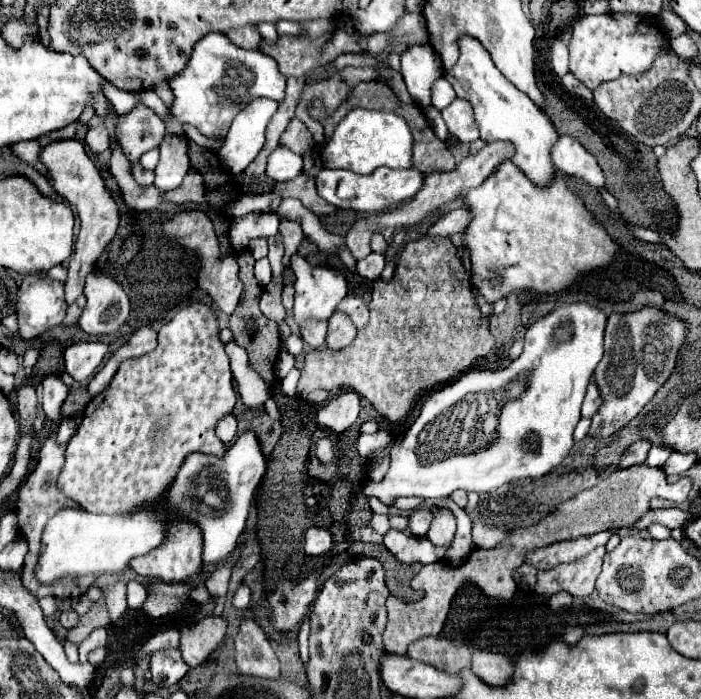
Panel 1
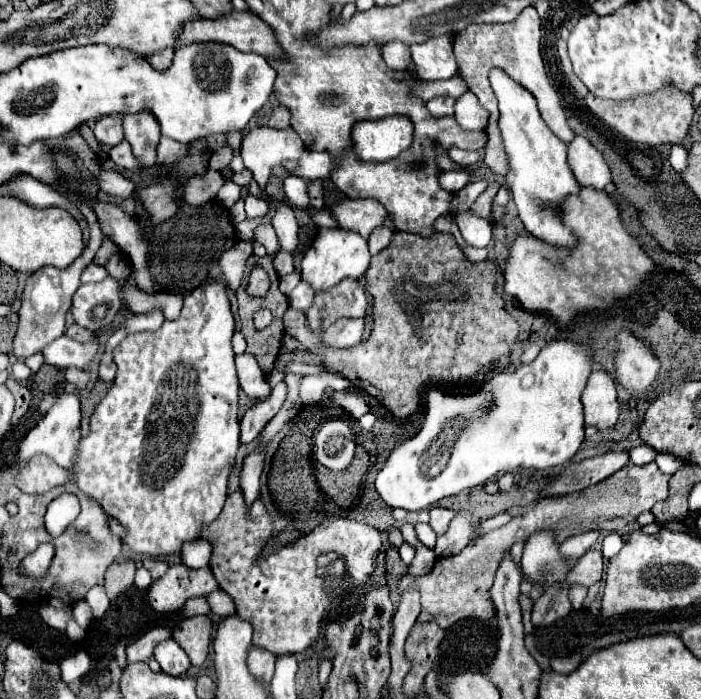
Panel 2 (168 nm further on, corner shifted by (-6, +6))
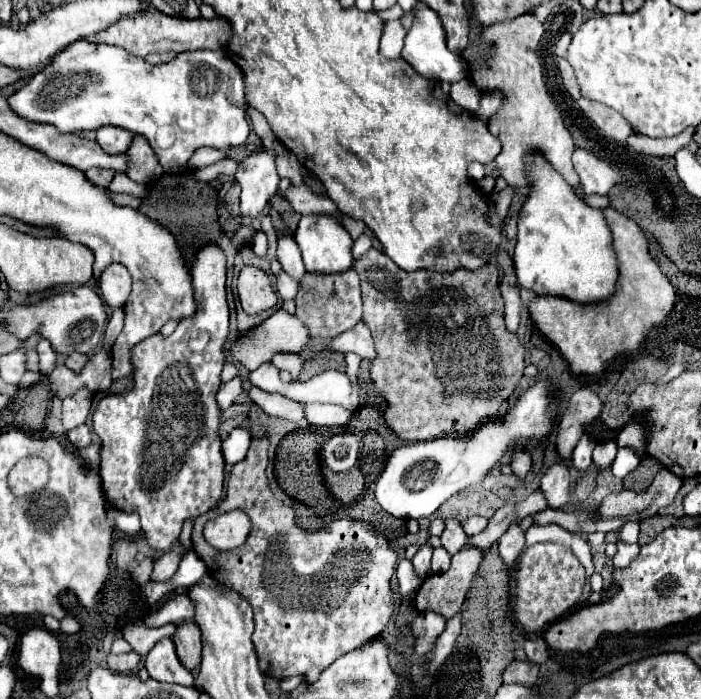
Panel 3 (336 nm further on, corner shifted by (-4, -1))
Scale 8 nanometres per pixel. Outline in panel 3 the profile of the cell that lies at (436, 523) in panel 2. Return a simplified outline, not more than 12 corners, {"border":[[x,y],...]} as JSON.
{"border":[[445,519],[441,545],[455,555],[465,543],[461,523]]}

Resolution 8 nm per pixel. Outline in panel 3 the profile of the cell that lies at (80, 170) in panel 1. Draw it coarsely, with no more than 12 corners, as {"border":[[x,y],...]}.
{"border":[[116,173],[108,189],[145,197],[145,185],[137,185],[126,173]]}

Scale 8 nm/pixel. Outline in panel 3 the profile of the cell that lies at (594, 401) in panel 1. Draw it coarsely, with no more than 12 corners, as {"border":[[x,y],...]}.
{"border":[[591,387],[569,399],[557,453],[571,457],[585,427],[599,419],[603,403]]}

